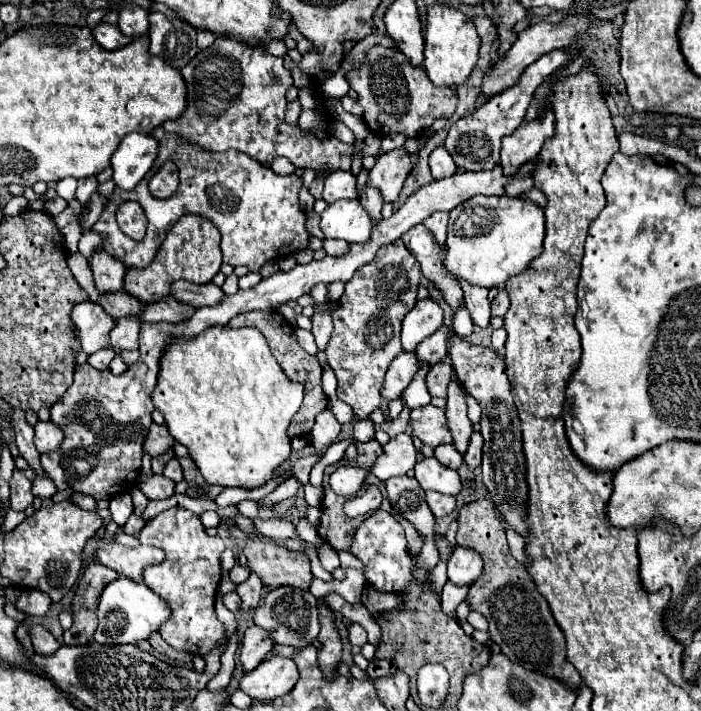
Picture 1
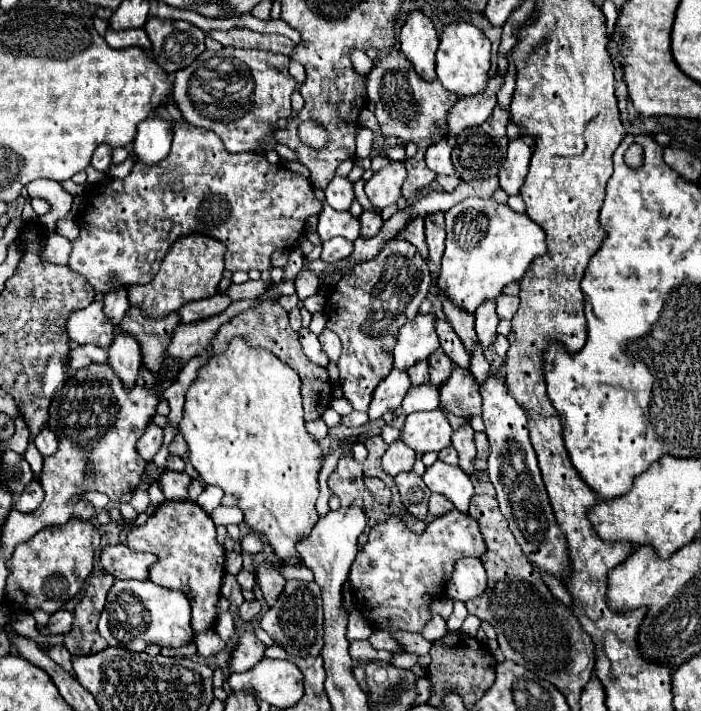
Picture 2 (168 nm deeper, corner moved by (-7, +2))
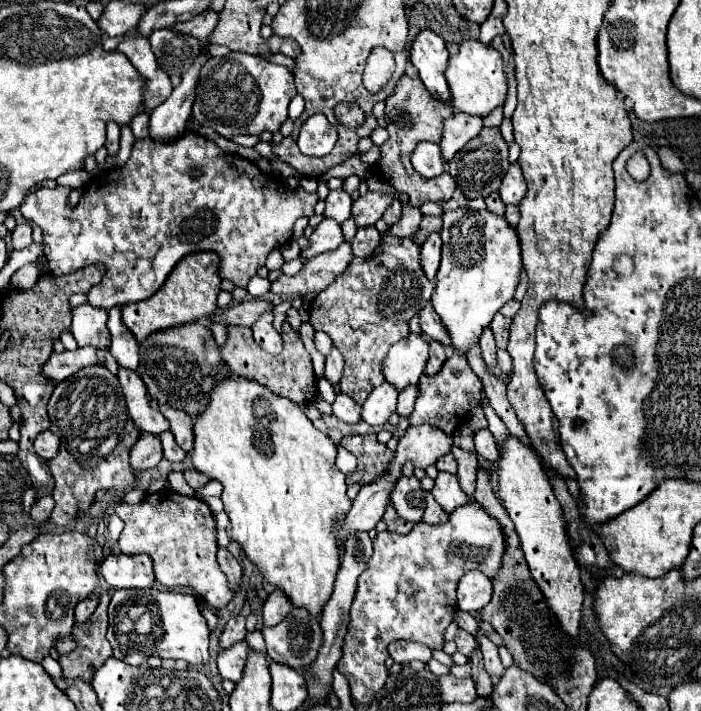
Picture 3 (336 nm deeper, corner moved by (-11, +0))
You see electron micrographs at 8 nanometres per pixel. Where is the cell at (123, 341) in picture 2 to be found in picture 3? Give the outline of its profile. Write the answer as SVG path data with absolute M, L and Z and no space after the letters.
M119 369L119 383L123 387L123 395L127 401L127 409L139 433L153 433L159 435L161 431L169 429L169 421L149 405L147 389L143 387L141 377L135 371Z

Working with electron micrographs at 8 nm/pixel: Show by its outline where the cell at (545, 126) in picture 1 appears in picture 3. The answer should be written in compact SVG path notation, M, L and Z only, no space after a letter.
M513 163L503 177L499 195L501 195L505 205L519 205L521 199L525 197L525 191L527 191L527 187L525 187L525 181L523 181L521 167L519 167L519 163Z

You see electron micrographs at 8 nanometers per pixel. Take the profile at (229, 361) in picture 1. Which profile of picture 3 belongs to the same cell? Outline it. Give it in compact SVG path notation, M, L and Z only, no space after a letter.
M229 377L223 383L217 383L205 413L195 419L195 447L191 459L195 469L211 475L211 479L223 485L221 501L231 521L229 537L241 545L247 559L257 565L269 585L283 591L293 607L305 607L315 617L321 617L321 611L333 593L335 575L341 565L335 525L345 519L351 507L345 493L345 475L335 467L335 457L337 447L331 437L315 429L291 399L283 399L257 381L243 377Z

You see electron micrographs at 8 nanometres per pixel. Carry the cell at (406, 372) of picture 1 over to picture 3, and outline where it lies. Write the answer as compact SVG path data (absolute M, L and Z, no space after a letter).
M383 383L379 387L375 387L367 401L363 403L363 421L373 425L373 427L379 427L379 425L385 425L387 419L395 413L395 407L397 407L397 389L391 387L389 383Z

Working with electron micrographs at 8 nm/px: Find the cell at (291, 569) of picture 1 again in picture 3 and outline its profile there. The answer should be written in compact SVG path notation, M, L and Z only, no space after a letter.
M273 591L265 605L263 605L263 611L261 611L261 617L263 617L263 625L265 627L273 627L277 623L281 623L281 619L291 611L291 603L289 599L285 599L285 595L281 591Z

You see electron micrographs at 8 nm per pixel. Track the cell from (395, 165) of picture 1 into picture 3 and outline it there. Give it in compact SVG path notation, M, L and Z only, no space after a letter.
M369 191L367 195L359 197L355 203L353 203L353 211L351 211L351 219L355 221L357 227L369 227L369 225L375 225L383 211L391 205L393 201L393 195L383 195L383 193L373 193Z

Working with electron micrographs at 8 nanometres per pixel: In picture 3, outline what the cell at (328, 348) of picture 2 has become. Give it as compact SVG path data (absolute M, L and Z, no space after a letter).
M333 347L331 353L327 355L327 361L325 361L325 379L331 383L331 385L337 385L341 381L341 375L343 375L343 357L339 355L339 351Z

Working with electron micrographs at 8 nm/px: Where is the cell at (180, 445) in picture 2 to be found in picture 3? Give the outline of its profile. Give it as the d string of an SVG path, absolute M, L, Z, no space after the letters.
M159 407L159 409L167 417L167 421L171 423L171 433L175 435L177 443L187 453L191 453L191 449L193 449L193 423L195 421L187 413L181 413L181 411L175 411L169 407Z

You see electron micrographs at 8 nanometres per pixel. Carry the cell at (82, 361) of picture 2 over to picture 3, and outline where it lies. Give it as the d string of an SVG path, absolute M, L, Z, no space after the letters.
M79 347L75 351L53 353L49 361L43 365L43 377L51 379L53 383L61 383L63 379L71 377L75 371L95 365L95 347Z

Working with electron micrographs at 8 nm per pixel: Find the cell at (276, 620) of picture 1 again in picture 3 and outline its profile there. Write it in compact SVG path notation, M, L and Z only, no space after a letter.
M291 609L291 613L275 627L261 629L271 661L303 669L309 667L321 647L321 625L305 609Z

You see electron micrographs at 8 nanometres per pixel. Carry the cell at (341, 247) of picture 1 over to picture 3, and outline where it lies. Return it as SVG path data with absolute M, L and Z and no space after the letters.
M341 243L339 249L327 251L323 255L317 255L315 259L309 259L297 275L293 277L281 275L271 285L271 291L287 299L293 299L293 297L305 299L307 295L317 295L347 269L351 259L353 259L351 245Z

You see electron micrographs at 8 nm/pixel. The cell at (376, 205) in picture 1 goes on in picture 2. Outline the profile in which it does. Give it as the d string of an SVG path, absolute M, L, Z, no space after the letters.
M363 211L359 221L361 221L361 237L373 237L383 225L381 215L375 211Z

